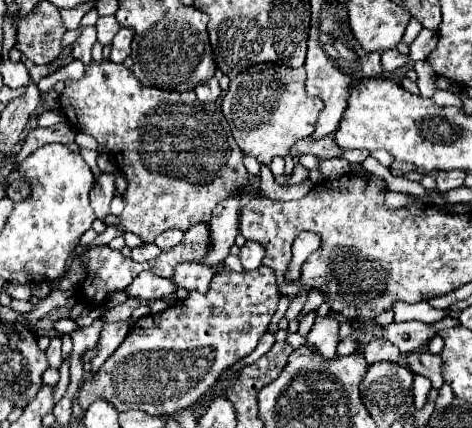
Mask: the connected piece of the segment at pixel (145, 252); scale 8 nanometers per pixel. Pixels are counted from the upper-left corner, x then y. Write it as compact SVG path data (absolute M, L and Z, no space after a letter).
M147 243L143 247L133 249L131 259L137 261L137 263L147 263L147 261L153 261L155 257L159 257L159 255L161 255L161 249L157 245L153 245L153 243Z

